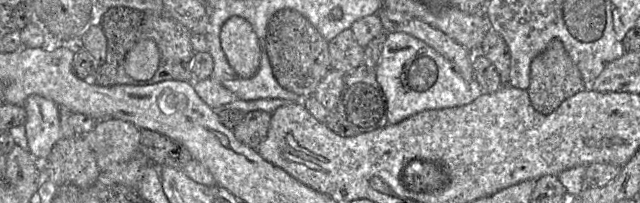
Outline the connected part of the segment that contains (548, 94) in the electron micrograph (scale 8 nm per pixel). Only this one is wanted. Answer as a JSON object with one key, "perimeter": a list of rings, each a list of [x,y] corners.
{"perimeter":[[[553,39],[531,63],[530,84],[527,91],[533,108],[543,115],[552,113],[564,100],[586,87],[588,86],[584,83],[577,66],[559,39]]]}

